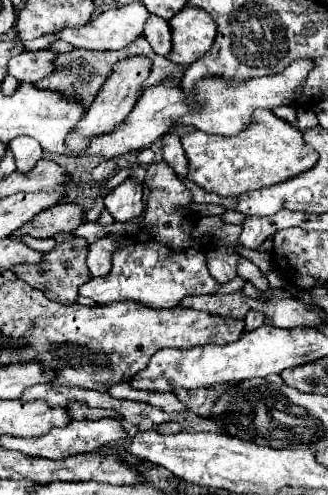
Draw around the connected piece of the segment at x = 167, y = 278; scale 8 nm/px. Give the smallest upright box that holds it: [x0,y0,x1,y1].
[79,162,245,308]

